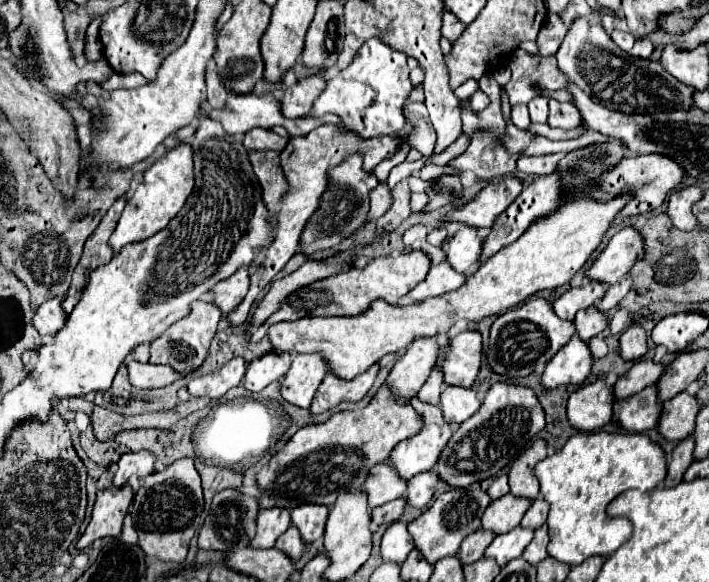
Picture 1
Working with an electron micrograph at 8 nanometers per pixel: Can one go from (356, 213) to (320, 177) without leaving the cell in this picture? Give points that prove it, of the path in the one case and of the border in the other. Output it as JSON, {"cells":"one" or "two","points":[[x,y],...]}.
{"cells":"two","points":[[309,222],[320,207],[324,194],[331,187],[331,171],[354,155]]}

